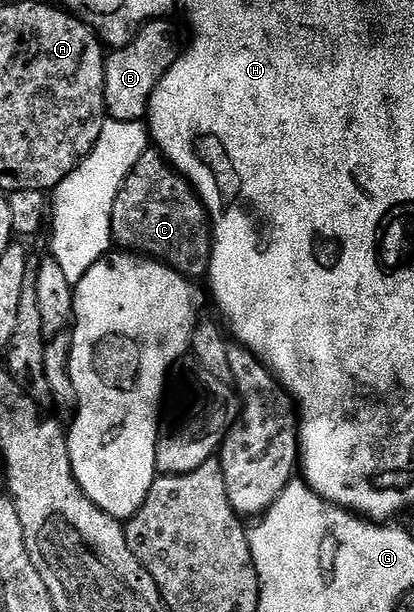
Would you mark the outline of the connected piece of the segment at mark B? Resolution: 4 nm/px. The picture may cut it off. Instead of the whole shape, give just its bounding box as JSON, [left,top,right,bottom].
[104,19,180,121]

